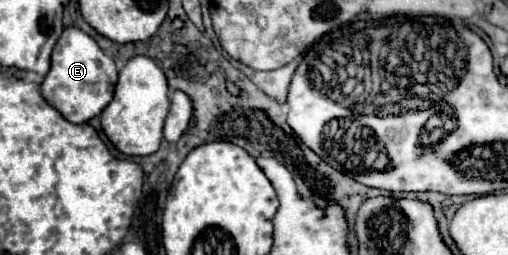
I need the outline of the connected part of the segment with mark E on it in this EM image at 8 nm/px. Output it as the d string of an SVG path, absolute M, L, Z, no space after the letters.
M76 26L64 28L52 52L52 68L42 82L42 96L50 106L54 106L66 120L74 124L84 124L98 116L112 100L114 86L118 82L118 70L110 56L106 56L100 46Z

